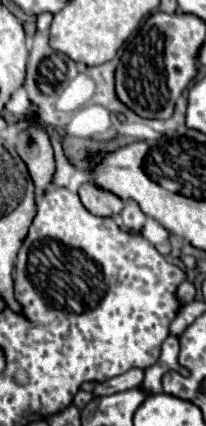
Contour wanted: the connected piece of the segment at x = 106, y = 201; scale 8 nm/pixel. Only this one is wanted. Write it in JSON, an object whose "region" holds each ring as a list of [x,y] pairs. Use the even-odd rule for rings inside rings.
{"region":[[[85,182],[79,188],[79,198],[83,202],[83,206],[95,214],[95,216],[117,216],[123,210],[123,200],[115,200],[115,196],[111,196],[111,192],[99,192],[99,188],[95,188],[95,184]]]}

